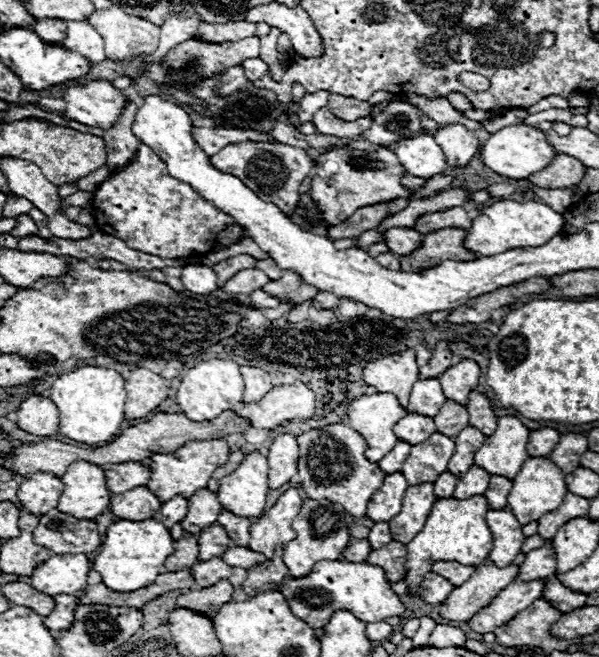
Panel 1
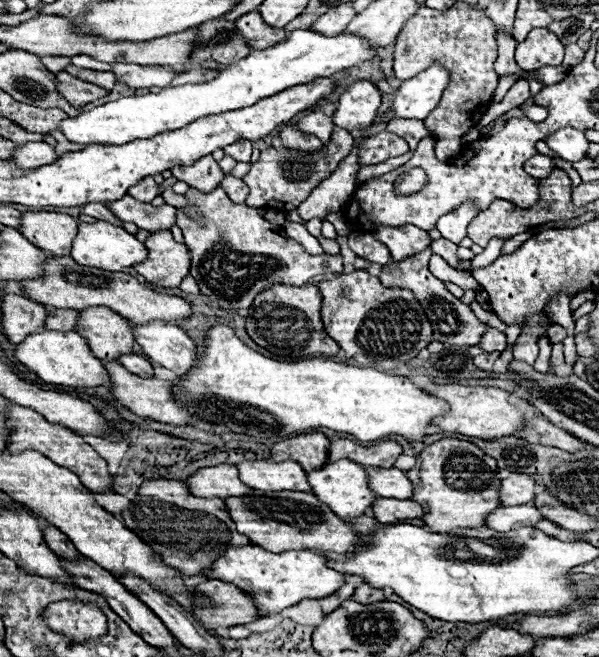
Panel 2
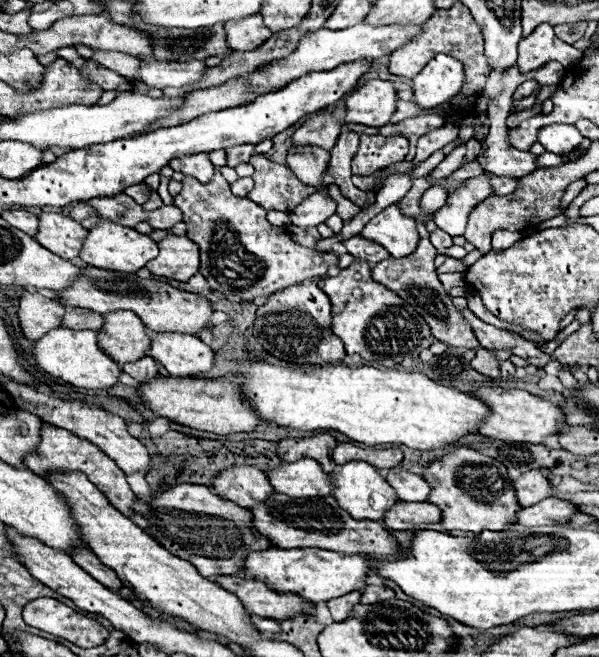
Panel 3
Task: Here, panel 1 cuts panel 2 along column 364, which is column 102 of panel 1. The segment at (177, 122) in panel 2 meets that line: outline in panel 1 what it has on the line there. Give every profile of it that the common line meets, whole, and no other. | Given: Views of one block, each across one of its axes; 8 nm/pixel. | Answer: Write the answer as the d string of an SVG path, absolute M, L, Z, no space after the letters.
M72 20L66 22L64 46L68 50L76 50L78 54L82 54L90 64L106 60L104 42L100 34L86 22L72 22Z

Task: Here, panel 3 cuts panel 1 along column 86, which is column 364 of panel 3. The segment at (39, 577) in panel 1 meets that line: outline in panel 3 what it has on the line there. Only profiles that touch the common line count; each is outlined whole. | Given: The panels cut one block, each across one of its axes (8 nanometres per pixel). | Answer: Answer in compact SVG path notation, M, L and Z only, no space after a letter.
M294 548L294 550L256 550L244 558L242 578L260 578L284 594L300 594L308 602L328 602L364 586L364 576L370 570L370 560L362 556L342 556L320 548Z

